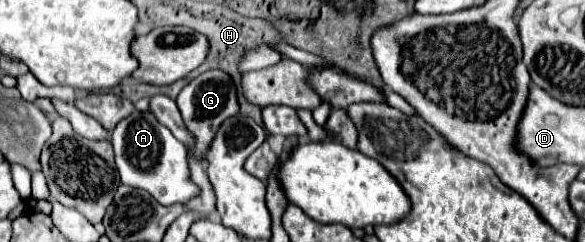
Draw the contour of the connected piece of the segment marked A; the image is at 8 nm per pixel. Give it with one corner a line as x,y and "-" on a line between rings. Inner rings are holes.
135,111
133,117
121,121
121,125
117,125
117,129
111,133
111,143
123,185
145,189
161,205
187,205
193,197
199,195
199,187
189,177
185,145
177,141
173,133
169,133
169,129
163,127
151,113

